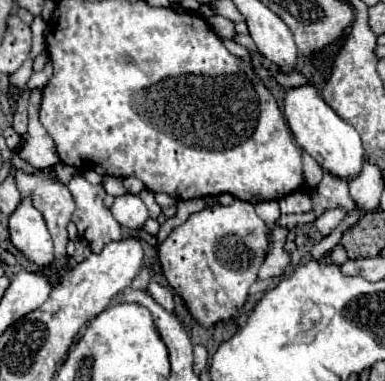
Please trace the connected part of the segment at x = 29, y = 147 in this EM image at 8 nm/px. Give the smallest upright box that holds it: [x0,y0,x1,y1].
[18,88,60,166]

